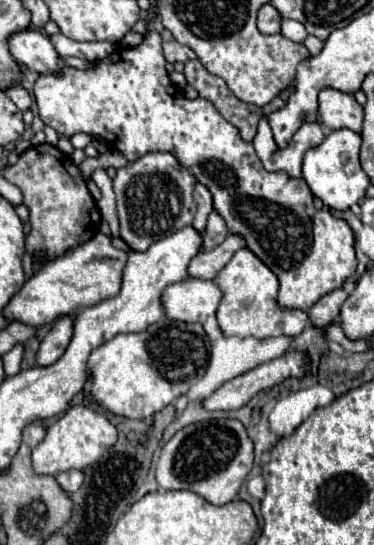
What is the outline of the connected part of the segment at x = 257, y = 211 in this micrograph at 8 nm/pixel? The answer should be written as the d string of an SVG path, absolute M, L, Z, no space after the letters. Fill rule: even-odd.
M147 33L141 45L123 47L113 55L97 61L87 71L65 67L61 77L39 75L33 87L33 95L37 99L43 123L53 127L59 135L71 137L75 133L87 133L91 137L103 137L129 161L149 151L173 153L179 163L211 191L213 207L225 219L229 233L243 237L245 247L249 247L277 275L281 283L277 301L283 307L307 311L323 295L339 289L345 279L355 273L357 257L353 247L353 231L347 221L333 217L329 209L315 209L313 193L303 179L289 177L285 171L265 171L253 149L253 143L243 141L239 129L227 123L207 99L187 99L183 93L175 91L169 85L169 75L165 71L159 33Z

